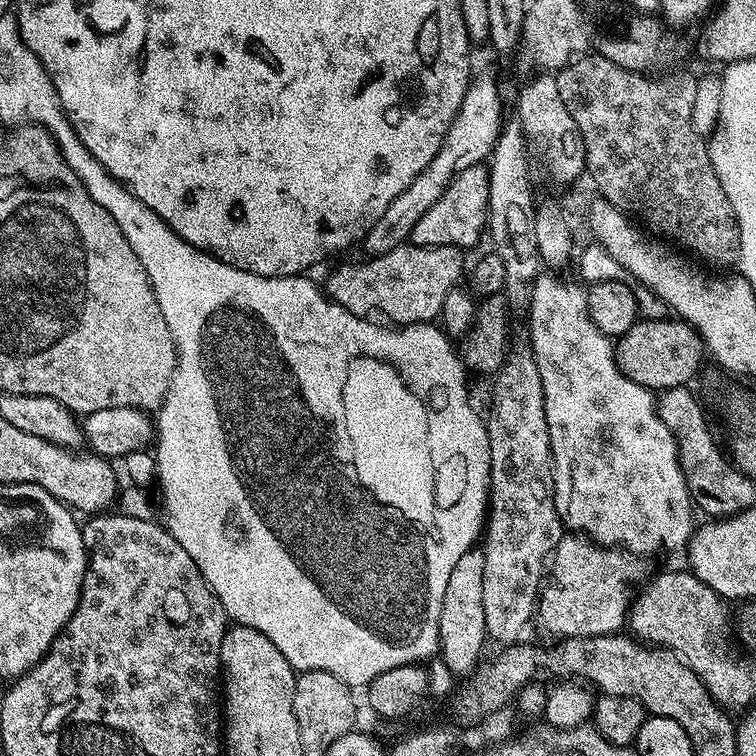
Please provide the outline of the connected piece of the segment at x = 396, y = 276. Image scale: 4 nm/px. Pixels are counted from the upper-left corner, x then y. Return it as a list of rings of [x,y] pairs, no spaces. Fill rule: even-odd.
[[[406,243],[381,256],[364,258],[361,264],[344,264],[328,276],[326,292],[356,316],[371,317],[381,312],[396,326],[427,324],[441,315],[447,292],[461,283],[465,253],[454,245]]]

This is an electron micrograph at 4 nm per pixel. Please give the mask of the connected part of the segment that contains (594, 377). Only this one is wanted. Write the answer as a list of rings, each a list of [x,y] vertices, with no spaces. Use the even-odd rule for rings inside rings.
[[[540,274],[535,279],[535,283],[533,286],[532,299],[529,301],[526,307],[526,314],[528,314],[528,328],[532,331],[530,333],[530,343],[532,348],[534,349],[536,362],[538,366],[538,373],[541,374],[542,378],[542,386],[544,387],[544,392],[546,394],[545,398],[545,412],[546,412],[546,422],[549,423],[549,438],[552,443],[552,468],[553,468],[553,482],[555,484],[555,496],[556,496],[556,508],[557,513],[560,516],[560,519],[563,521],[563,527],[565,529],[571,530],[576,534],[583,534],[585,536],[589,536],[591,540],[596,541],[597,544],[601,546],[615,546],[618,548],[625,549],[641,558],[648,558],[648,555],[651,552],[660,552],[663,548],[680,548],[683,549],[685,545],[687,545],[688,541],[692,539],[692,534],[694,531],[694,523],[692,524],[692,512],[694,513],[694,497],[691,492],[688,491],[688,482],[684,477],[684,470],[680,465],[680,445],[676,443],[676,439],[674,438],[674,434],[670,430],[670,426],[666,426],[666,422],[662,422],[662,418],[660,417],[660,413],[658,411],[658,400],[654,395],[651,388],[643,388],[638,384],[638,382],[634,382],[630,378],[626,378],[622,374],[622,370],[616,364],[616,350],[614,347],[613,337],[607,336],[602,332],[602,330],[598,330],[598,326],[592,319],[590,318],[590,314],[588,313],[588,293],[586,291],[585,285],[583,283],[575,284],[572,280],[563,280],[563,275],[560,274],[552,274],[556,276],[546,276],[546,274]]]

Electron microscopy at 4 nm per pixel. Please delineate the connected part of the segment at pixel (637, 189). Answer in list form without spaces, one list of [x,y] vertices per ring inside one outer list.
[[[607,54],[588,55],[581,55],[571,64],[559,69],[555,77],[562,100],[566,102],[566,107],[581,132],[582,142],[585,144],[584,167],[587,175],[592,175],[592,180],[600,191],[597,193],[621,212],[633,217],[641,216],[646,223],[665,232],[660,234],[669,241],[677,240],[672,242],[681,249],[689,248],[684,250],[693,257],[701,256],[712,264],[735,265],[740,259],[738,222],[734,218],[730,198],[726,198],[726,190],[722,190],[718,174],[714,174],[705,137],[692,121],[697,77],[688,72],[676,72],[673,76],[631,72]]]

